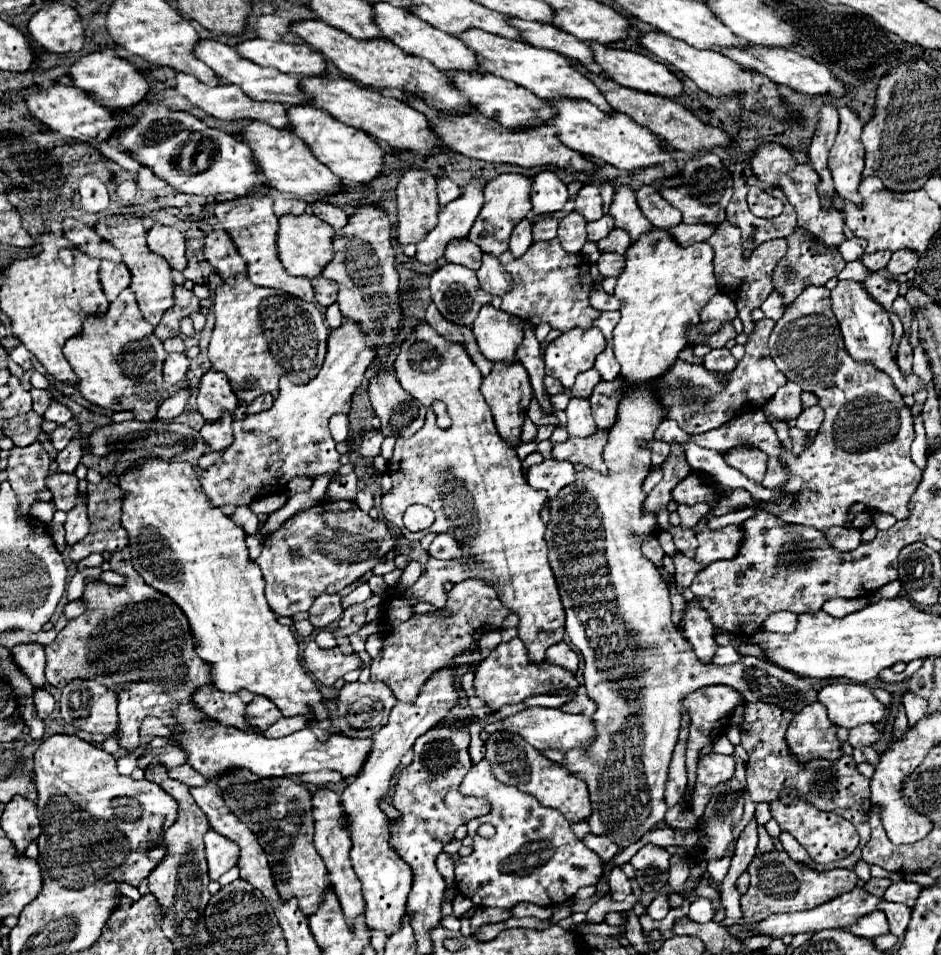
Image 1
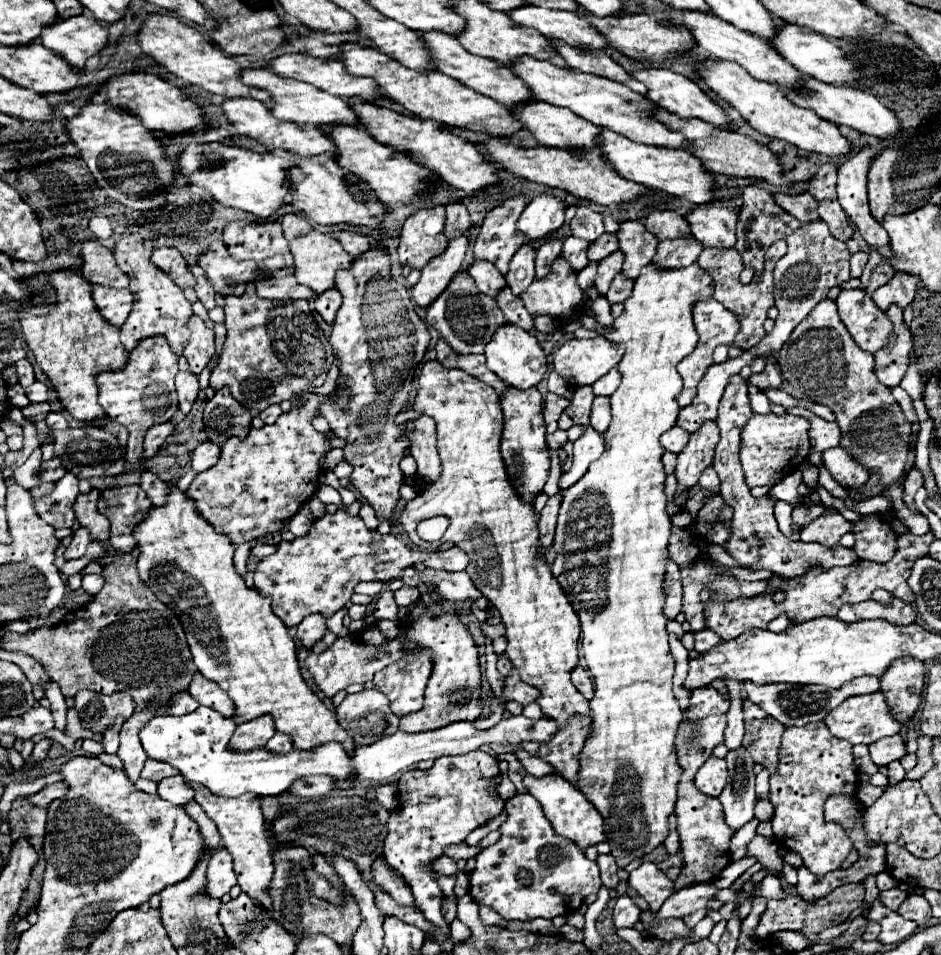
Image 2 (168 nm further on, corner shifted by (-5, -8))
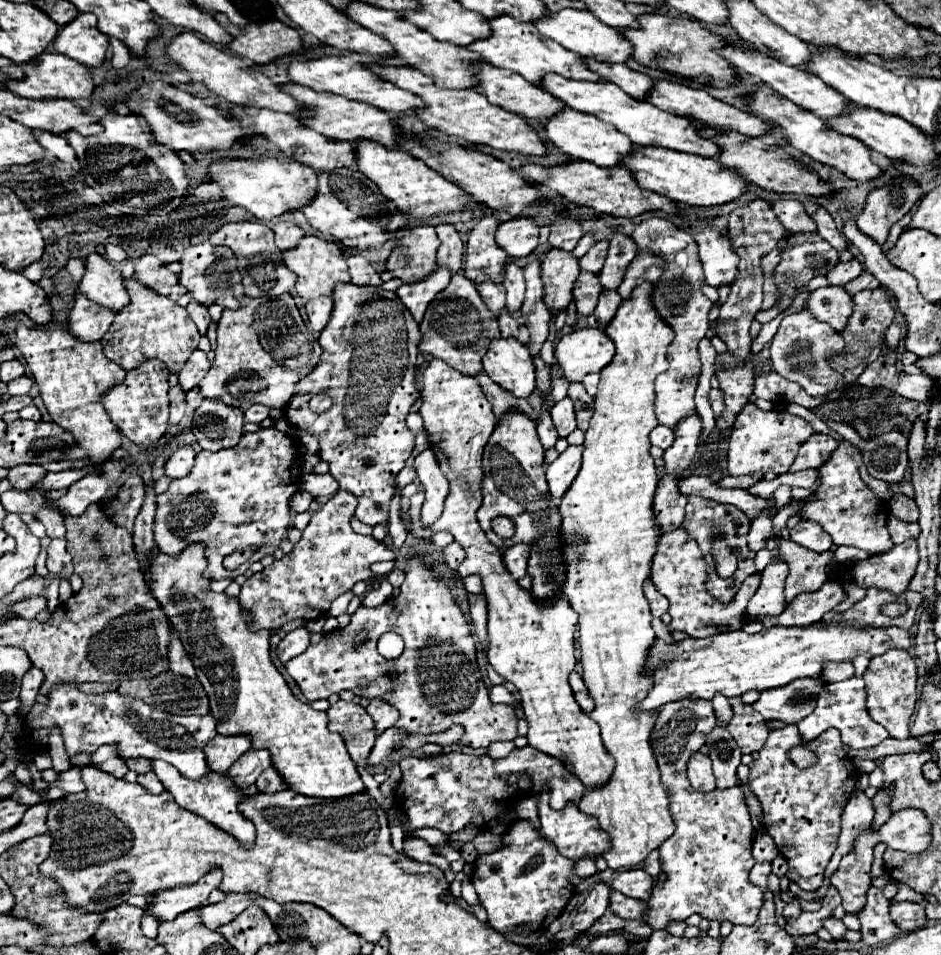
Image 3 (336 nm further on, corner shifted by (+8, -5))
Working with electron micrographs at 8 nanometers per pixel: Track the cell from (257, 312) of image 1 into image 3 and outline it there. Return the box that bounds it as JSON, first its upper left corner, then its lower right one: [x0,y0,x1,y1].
[199,293,321,409]

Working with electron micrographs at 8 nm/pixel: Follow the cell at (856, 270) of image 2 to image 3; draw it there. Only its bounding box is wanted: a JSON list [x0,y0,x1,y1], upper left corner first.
[827,257,863,287]

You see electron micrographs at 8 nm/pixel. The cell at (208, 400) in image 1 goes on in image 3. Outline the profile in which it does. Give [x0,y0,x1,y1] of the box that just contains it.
[193,399,243,451]

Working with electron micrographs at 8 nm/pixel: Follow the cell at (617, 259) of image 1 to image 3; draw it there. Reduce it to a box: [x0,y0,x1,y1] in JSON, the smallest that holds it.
[593,289,621,327]

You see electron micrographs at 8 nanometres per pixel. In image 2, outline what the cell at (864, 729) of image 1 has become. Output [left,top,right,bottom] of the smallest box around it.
[870,734,906,766]

